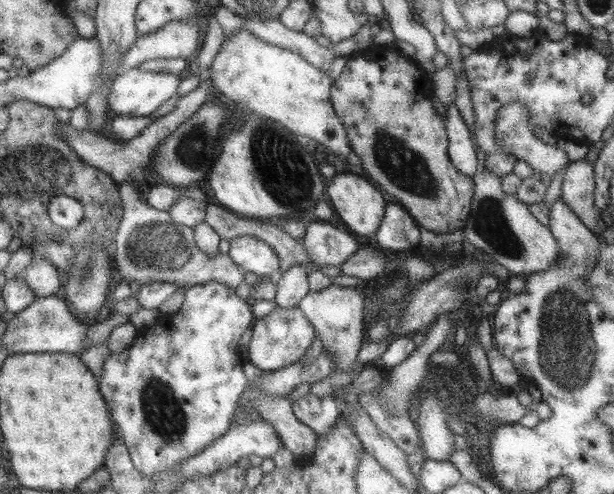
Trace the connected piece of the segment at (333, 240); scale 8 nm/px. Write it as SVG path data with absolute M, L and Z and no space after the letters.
M309 222L302 240L306 255L315 265L339 266L360 244L351 232L346 232L331 222Z

